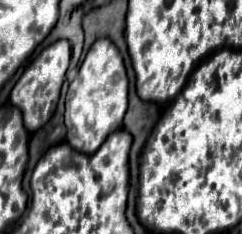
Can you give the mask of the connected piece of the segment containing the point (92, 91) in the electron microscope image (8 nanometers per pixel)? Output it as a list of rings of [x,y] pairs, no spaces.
[[[98,39],[90,47],[78,71],[78,77],[68,87],[64,123],[68,129],[66,139],[70,147],[86,155],[98,151],[98,147],[106,141],[106,137],[122,127],[126,109],[128,109],[128,75],[122,55],[110,39]]]

